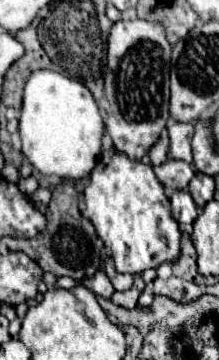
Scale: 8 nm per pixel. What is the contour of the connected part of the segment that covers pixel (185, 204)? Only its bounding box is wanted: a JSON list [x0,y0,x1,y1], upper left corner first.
[171,190,199,226]

